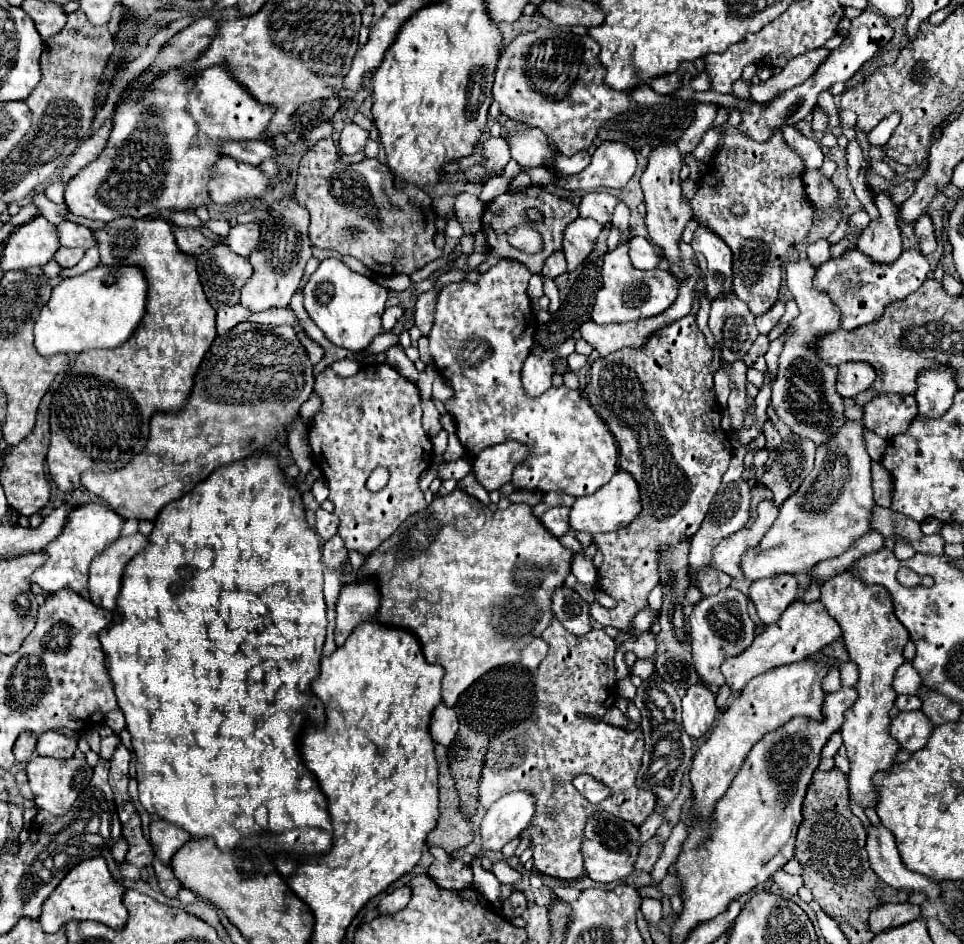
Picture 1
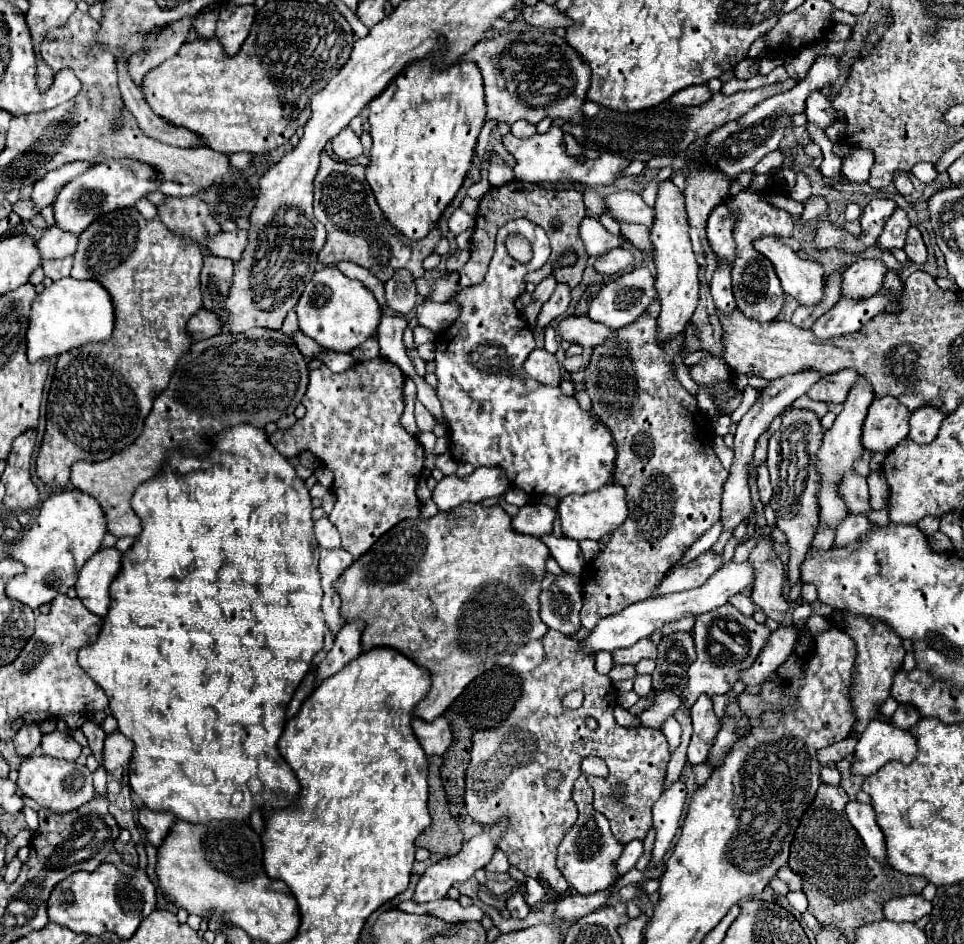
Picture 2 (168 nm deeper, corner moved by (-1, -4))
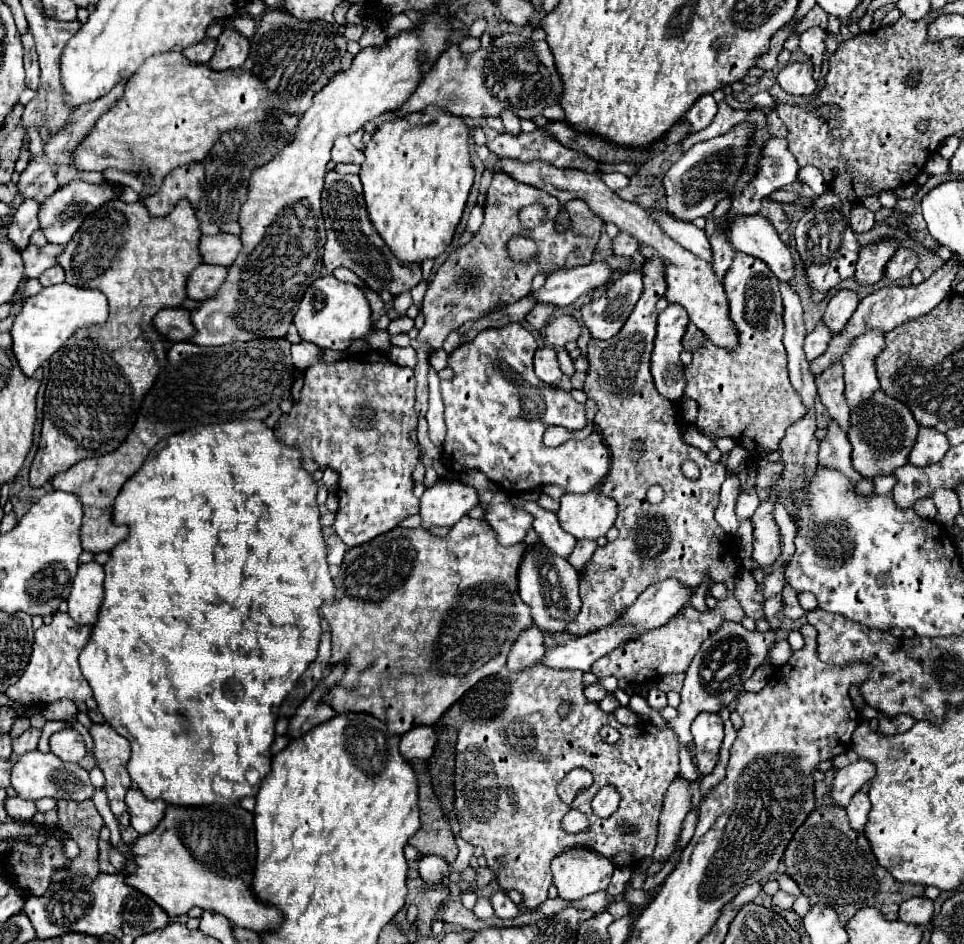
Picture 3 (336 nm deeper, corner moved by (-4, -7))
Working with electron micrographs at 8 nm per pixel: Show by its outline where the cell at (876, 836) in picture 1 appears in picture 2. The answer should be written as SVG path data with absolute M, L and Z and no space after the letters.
M849 801L845 807L845 813L851 821L851 825L857 829L861 835L869 855L881 863L883 867L889 867L887 863L887 847L885 847L885 837L881 827L875 821L875 811L869 803L859 803L859 801Z

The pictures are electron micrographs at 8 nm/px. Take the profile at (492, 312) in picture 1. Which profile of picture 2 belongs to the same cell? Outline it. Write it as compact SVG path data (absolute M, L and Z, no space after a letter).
M513 219L505 223L497 233L497 251L489 263L485 279L477 285L471 285L469 289L461 289L461 293L457 293L457 297L449 301L459 305L459 317L443 333L445 337L437 337L437 397L449 423L451 453L455 461L471 463L473 467L501 465L507 471L509 483L529 495L555 495L559 499L573 493L585 495L607 485L613 477L617 459L613 437L597 417L577 405L575 397L563 395L559 387L545 387L527 377L527 373L523 371L523 361L535 349L535 337L529 325L525 325L523 317L519 315L515 301L521 293L525 293L525 275L533 269L533 265L521 265L513 257L509 257L505 249L505 237L515 233L521 233L535 241L533 261L545 261L545 257L549 257L549 237L543 235L545 231L539 225L533 225L525 219Z

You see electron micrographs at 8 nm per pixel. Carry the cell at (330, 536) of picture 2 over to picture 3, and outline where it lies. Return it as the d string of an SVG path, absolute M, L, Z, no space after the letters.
M330 526L330 528L324 528L324 538L326 538L326 544L328 544L328 562L332 566L340 566L342 564L342 558L346 554L346 546L344 542L340 540L340 536L336 536L336 530Z

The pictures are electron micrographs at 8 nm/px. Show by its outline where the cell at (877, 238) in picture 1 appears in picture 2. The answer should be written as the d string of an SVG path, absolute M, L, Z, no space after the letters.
M859 259L845 271L841 295L869 297L881 289L885 273L887 267L881 259Z

